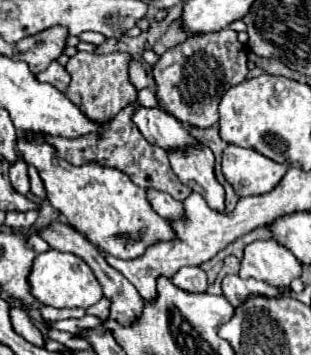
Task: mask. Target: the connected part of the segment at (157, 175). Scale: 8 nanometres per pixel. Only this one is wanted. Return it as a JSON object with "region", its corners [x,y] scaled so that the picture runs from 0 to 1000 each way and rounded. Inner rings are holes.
{"region":[[[441,293],[402,299],[363,338],[331,349],[344,355],[344,366],[331,366],[331,389],[318,389],[318,377],[280,377],[280,389],[190,389],[190,383],[158,377],[158,383],[138,383],[138,394],[177,411],[190,445],[228,456],[235,468],[267,468],[267,456],[312,456],[325,468],[376,473],[402,485],[453,530],[498,530],[498,535],[550,546],[563,563],[595,563],[614,546],[614,530],[588,524],[576,501],[563,501],[537,428],[479,406],[460,389],[460,377],[421,338],[421,321],[434,321],[434,299]]]}

